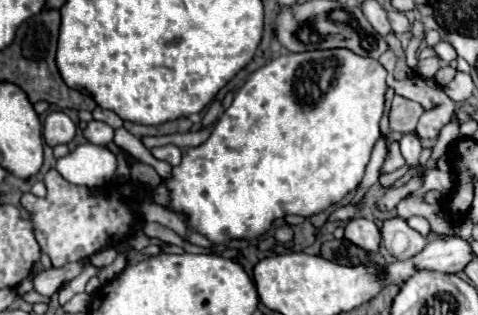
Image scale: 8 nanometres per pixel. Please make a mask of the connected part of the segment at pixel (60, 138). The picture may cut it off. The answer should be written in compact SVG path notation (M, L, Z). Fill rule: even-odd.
M52 111L44 121L42 135L50 147L56 147L60 143L70 143L76 135L76 125L66 113Z

